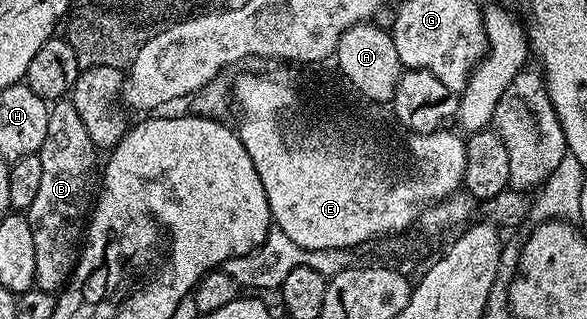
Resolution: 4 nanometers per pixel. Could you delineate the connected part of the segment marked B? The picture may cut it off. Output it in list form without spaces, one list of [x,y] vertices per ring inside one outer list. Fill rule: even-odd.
[[[62,98],[50,107],[47,138],[39,153],[43,162],[39,194],[35,202],[31,202],[27,213],[31,235],[35,238],[35,285],[43,291],[60,293],[73,277],[77,260],[81,257],[87,221],[93,210],[95,193],[99,188],[99,160],[97,164],[97,148],[93,145],[93,136],[94,133],[83,122],[83,118],[79,118],[79,110],[75,110],[72,99]]]

